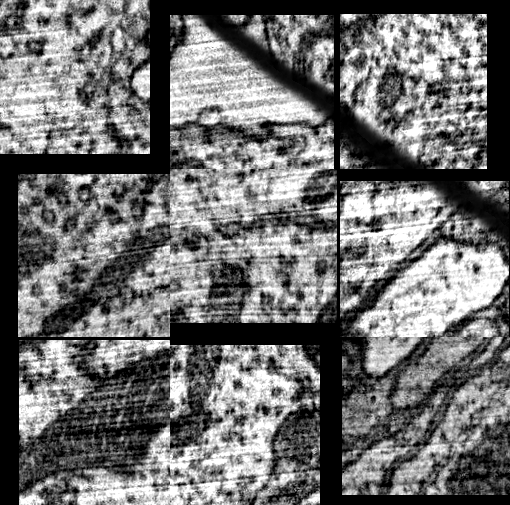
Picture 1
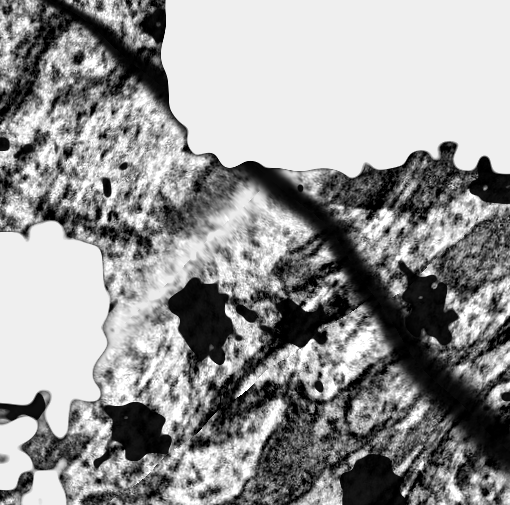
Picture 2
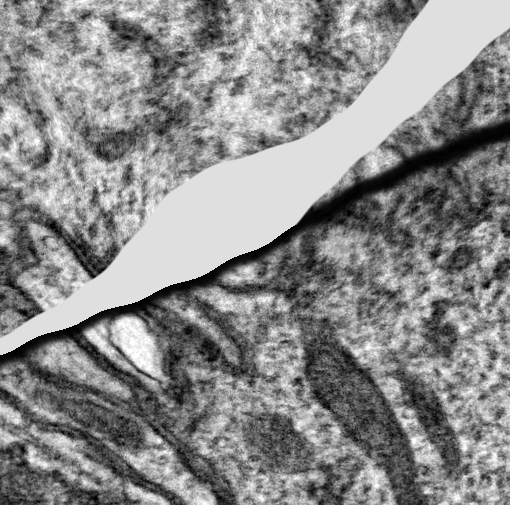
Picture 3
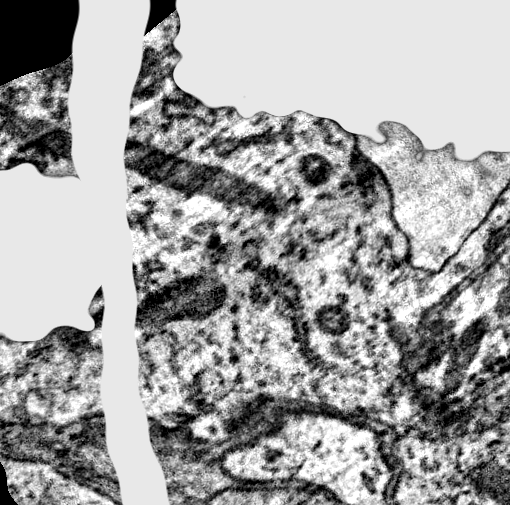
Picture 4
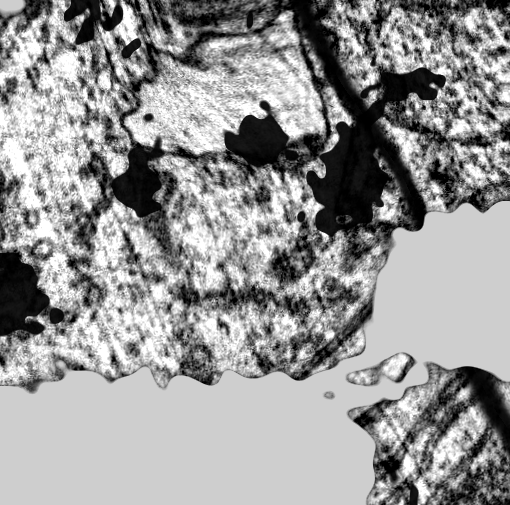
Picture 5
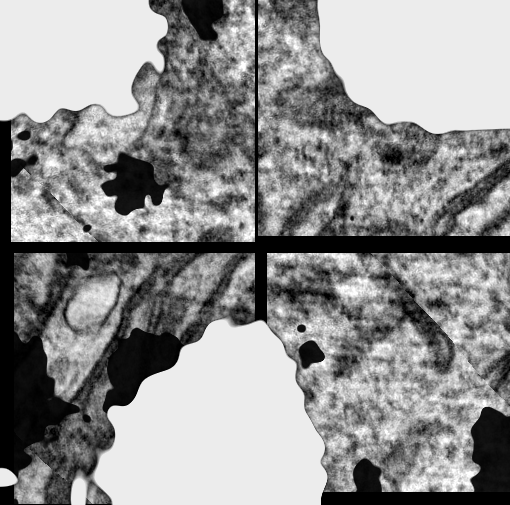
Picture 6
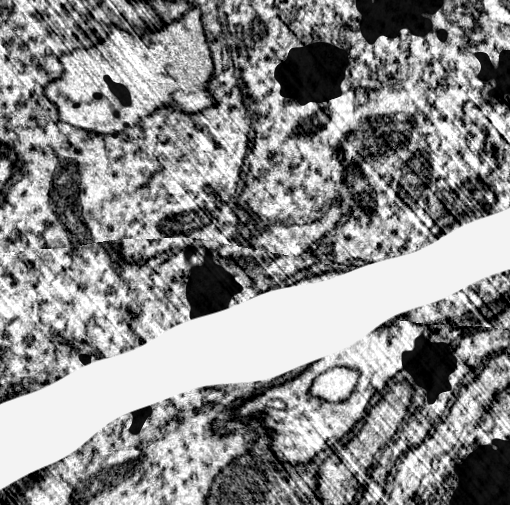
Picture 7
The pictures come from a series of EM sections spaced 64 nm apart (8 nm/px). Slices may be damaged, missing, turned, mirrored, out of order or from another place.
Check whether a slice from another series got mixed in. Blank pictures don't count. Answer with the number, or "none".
none

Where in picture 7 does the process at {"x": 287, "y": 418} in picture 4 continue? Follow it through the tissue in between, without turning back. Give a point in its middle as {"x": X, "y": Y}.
{"x": 312, "y": 425}

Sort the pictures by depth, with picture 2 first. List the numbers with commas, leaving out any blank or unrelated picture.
2, 3, 6, 7, 5, 1, 4

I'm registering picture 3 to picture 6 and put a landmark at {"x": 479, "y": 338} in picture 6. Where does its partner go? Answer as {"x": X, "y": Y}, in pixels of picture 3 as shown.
{"x": 101, "y": 221}

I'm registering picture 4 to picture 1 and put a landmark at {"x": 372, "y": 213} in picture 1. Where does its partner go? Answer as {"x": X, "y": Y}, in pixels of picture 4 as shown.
{"x": 346, "y": 360}

